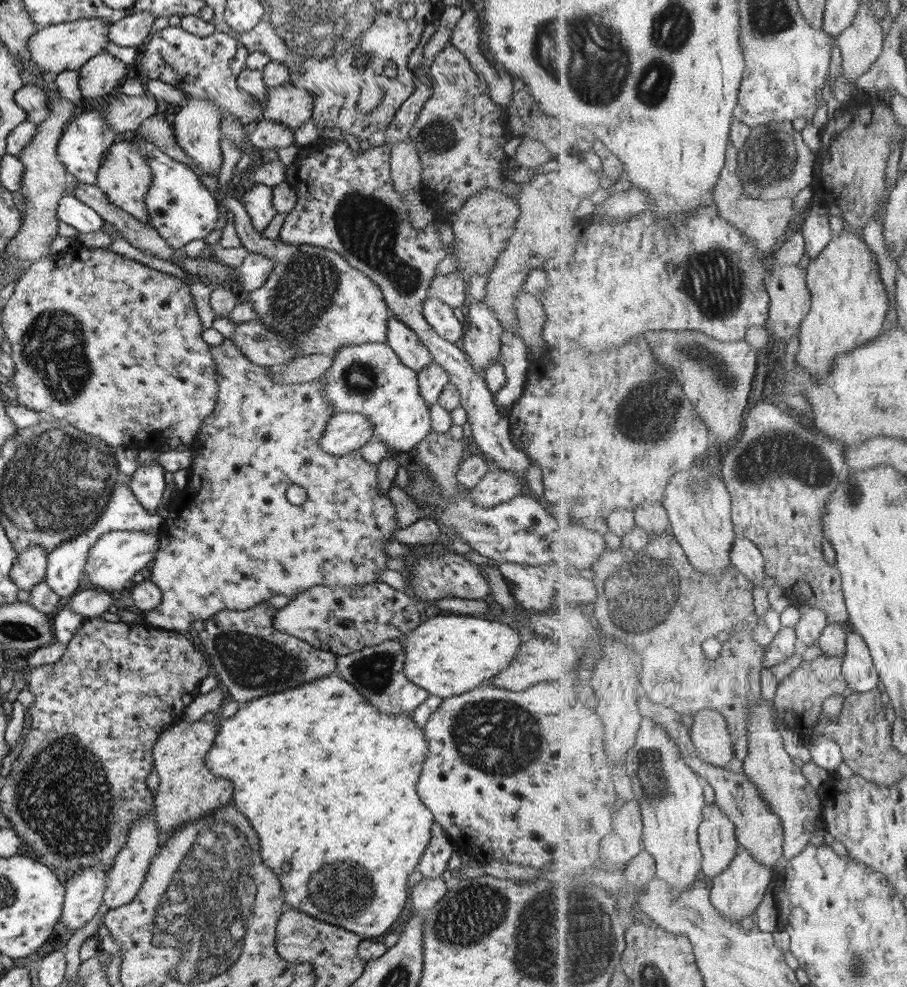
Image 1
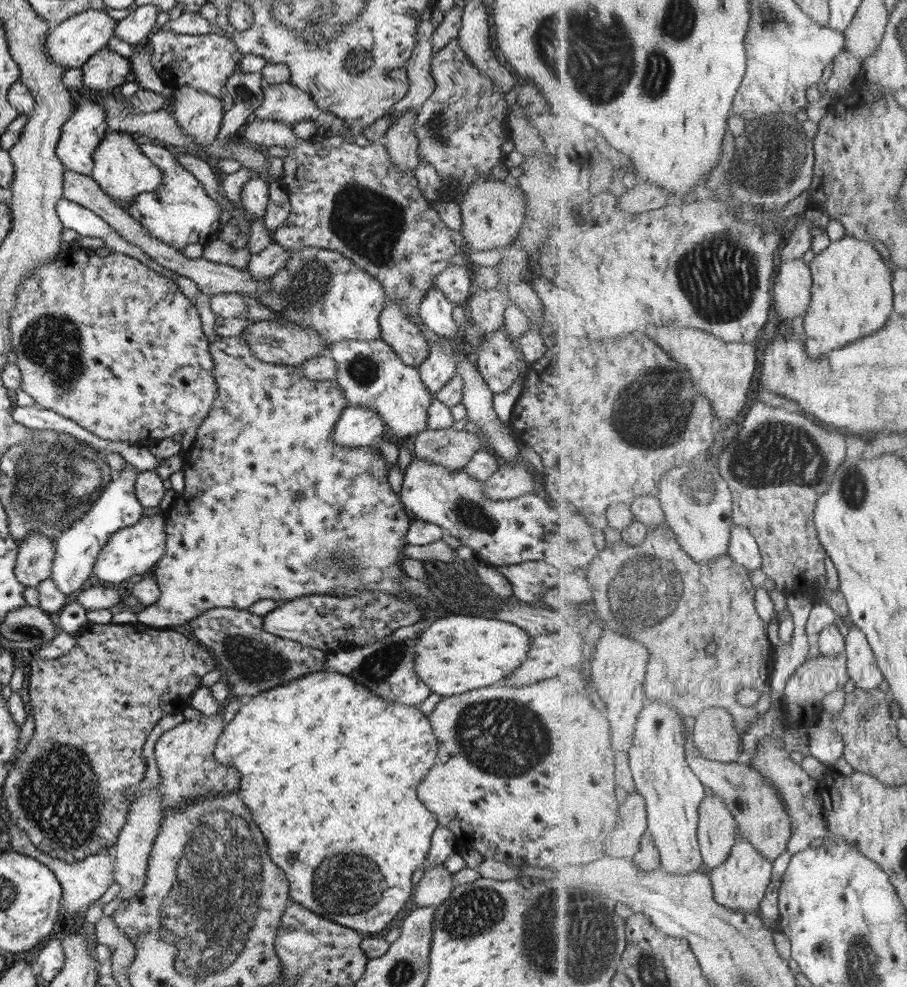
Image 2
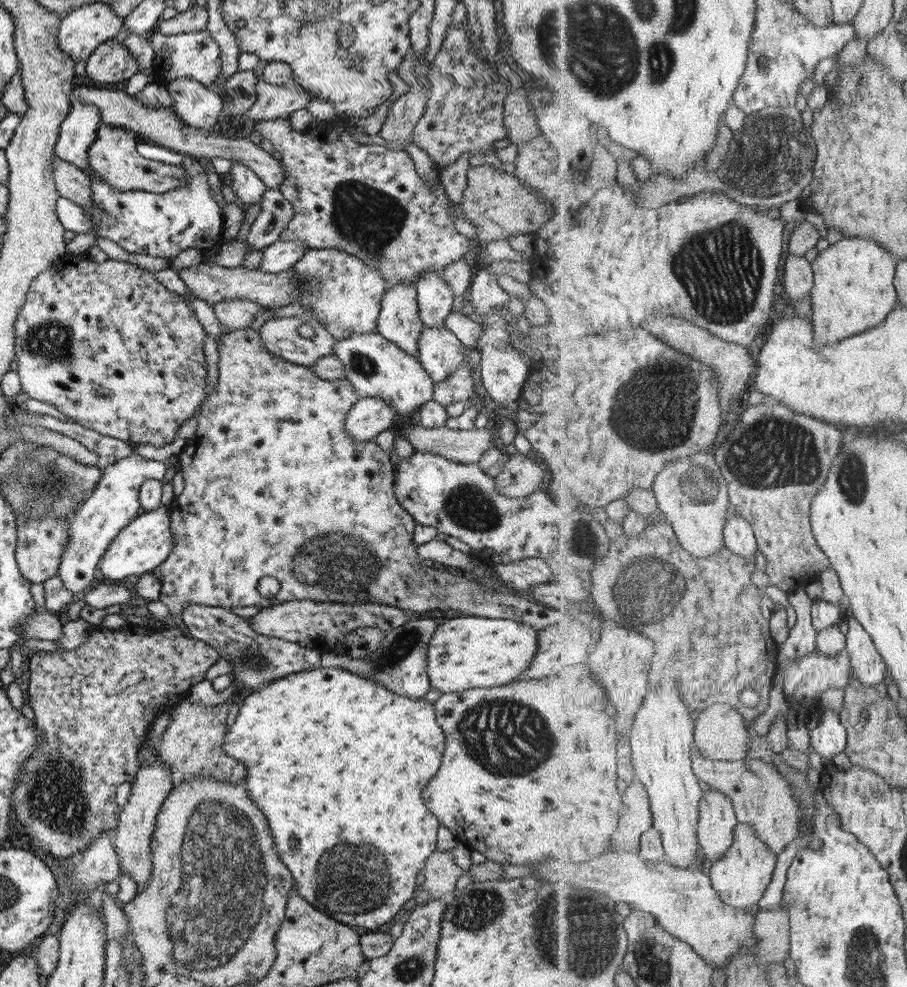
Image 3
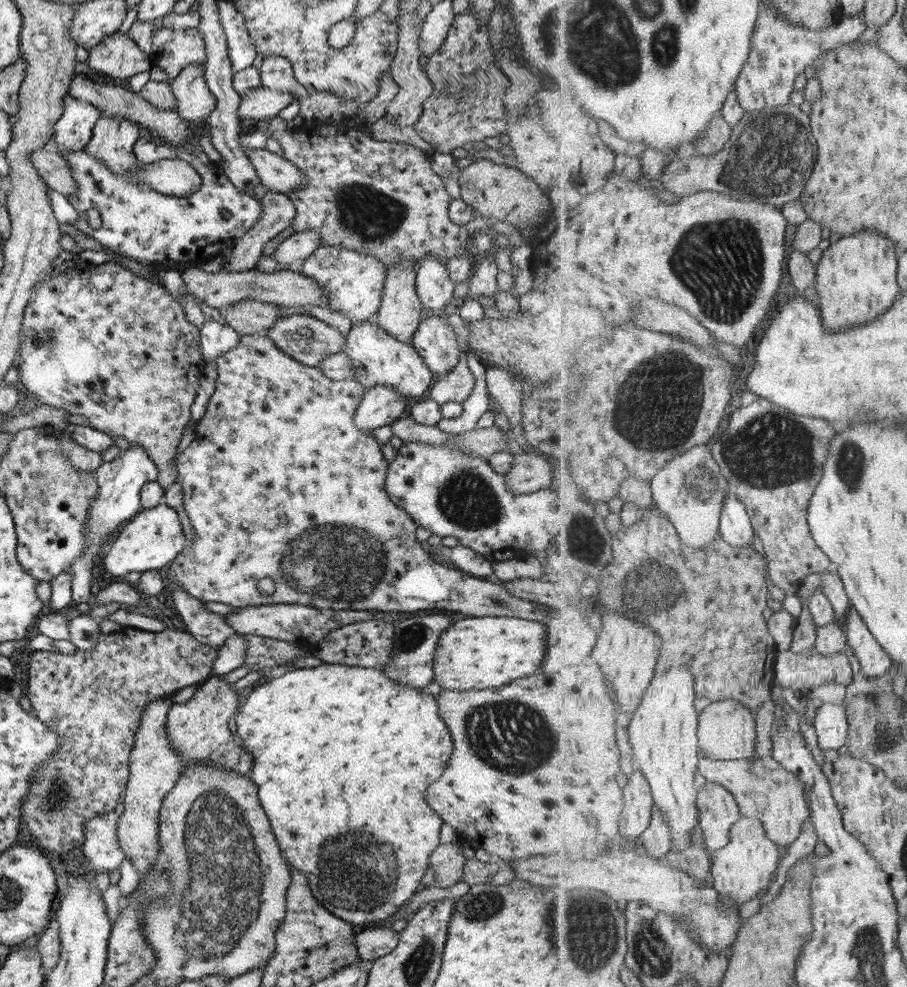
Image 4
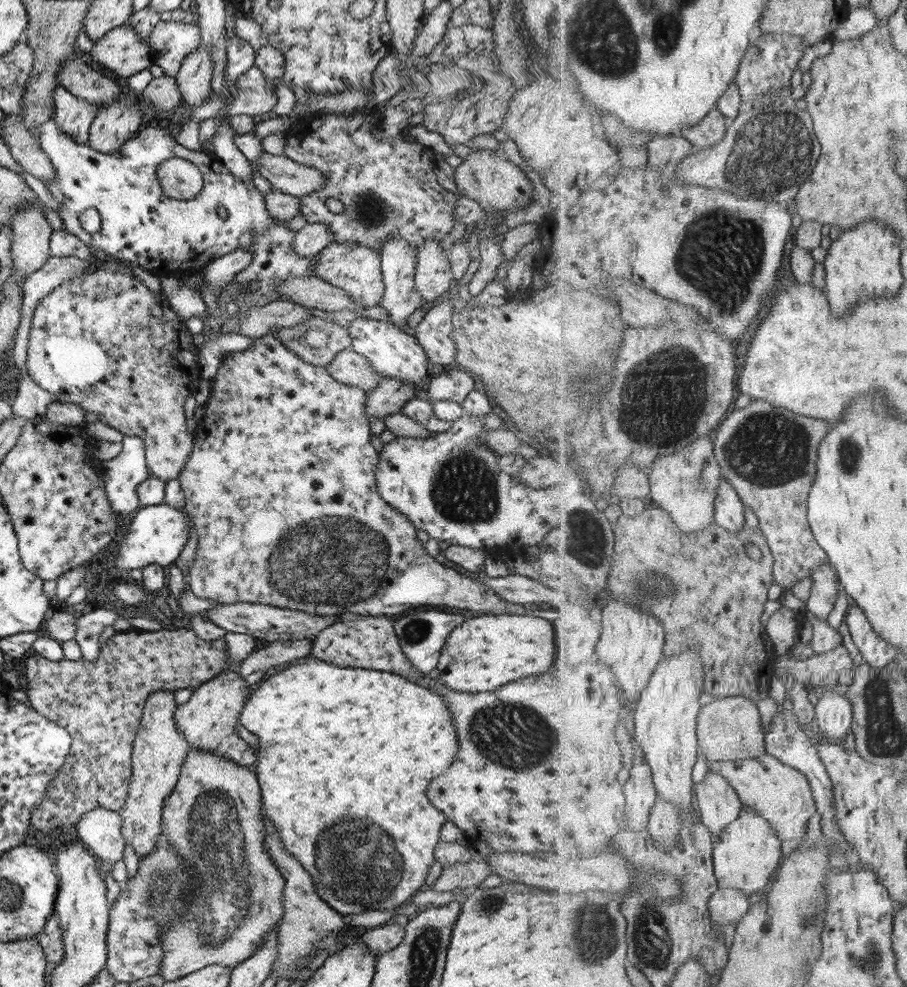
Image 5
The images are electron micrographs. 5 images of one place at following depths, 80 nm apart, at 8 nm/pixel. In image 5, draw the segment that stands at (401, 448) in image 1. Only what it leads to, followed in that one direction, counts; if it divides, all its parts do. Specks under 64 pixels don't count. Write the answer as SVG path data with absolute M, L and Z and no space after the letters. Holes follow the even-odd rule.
M355 317L347 328L349 334L350 348L355 353L365 357L370 365L381 375L381 377L391 377L401 379L411 383L416 390L423 394L425 383L430 376L430 367L427 364L426 356L417 339L410 333L403 332L387 322L371 320L366 317Z

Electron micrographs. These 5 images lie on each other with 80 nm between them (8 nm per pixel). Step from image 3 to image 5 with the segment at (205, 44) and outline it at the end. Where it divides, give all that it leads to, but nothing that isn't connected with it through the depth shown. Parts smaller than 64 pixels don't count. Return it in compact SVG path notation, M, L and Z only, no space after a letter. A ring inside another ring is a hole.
M159 21L151 29L146 45L150 59L167 76L176 76L181 61L196 51L201 36L197 24Z

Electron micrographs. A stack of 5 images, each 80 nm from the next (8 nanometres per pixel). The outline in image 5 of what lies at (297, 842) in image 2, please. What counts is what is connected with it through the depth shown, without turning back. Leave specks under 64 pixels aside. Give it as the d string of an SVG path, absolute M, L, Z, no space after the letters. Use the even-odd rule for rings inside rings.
M307 656L303 664L291 665L259 684L257 690L246 699L246 705L242 706L238 724L255 736L259 743L253 770L260 786L262 814L271 819L287 852L311 875L321 900L342 916L364 910L389 910L408 903L425 882L434 860L436 844L440 840L439 831L446 821L444 814L427 801L426 788L436 776L442 775L449 768L458 751L452 714L443 698L391 672L340 668Z

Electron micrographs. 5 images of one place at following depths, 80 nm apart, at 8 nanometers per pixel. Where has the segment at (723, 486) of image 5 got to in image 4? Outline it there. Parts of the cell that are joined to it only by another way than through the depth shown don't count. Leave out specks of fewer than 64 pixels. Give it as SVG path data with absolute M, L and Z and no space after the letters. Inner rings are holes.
M729 492L726 496L724 510L721 513L720 532L722 537L733 546L747 548L753 545L755 531L752 518L747 512L745 504L736 494Z

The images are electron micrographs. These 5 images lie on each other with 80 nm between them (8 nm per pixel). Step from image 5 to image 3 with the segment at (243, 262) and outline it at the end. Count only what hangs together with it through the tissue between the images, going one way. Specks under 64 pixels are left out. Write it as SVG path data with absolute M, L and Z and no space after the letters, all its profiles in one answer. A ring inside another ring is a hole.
M266 189L263 196L261 196L261 202L259 202L259 215L253 220L253 224L249 226L249 232L243 240L245 245L254 251L265 249L269 244L278 240L279 234L285 229L292 217L292 206L281 195L281 192L278 189Z

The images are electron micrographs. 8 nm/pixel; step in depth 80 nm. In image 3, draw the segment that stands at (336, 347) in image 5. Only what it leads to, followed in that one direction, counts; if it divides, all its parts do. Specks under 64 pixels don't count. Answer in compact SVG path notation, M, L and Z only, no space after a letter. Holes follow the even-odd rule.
M302 316L267 320L259 328L257 336L273 356L304 367L311 366L318 358L331 355L333 345L336 343L324 326ZM305 322L313 330L313 337L306 340L296 332L297 327Z

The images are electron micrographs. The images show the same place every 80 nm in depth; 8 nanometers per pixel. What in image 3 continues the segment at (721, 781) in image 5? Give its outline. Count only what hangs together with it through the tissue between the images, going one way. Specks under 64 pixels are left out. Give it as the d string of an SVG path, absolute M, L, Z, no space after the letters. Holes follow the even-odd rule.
M709 788L700 804L698 840L701 854L710 865L719 860L734 843L734 832L739 823L731 798L720 790Z

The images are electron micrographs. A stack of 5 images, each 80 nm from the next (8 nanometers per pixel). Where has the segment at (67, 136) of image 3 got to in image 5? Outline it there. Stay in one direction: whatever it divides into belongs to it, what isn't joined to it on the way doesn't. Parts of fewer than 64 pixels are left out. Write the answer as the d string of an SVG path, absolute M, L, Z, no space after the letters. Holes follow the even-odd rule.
M61 85L53 89L52 103L57 126L66 132L75 143L86 143L88 128L95 116L97 106L73 96Z

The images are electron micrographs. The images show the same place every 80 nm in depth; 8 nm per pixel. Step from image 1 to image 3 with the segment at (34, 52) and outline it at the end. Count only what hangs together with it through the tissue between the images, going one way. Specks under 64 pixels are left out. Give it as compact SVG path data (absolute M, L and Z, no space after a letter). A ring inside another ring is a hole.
M94 2L79 5L61 19L57 33L58 47L75 63L85 60L98 44L115 38L121 25L122 18L118 17L108 4Z

